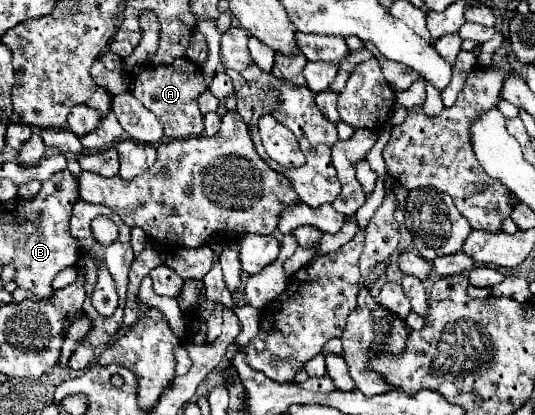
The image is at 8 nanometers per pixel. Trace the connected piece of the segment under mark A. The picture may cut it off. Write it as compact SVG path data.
M187 57L175 59L171 65L161 67L145 67L139 75L133 77L131 93L149 109L155 113L155 117L163 125L163 135L169 139L185 139L185 137L197 137L203 133L203 121L201 111L197 105L197 95L201 95L207 89L203 73L195 63L191 63Z

